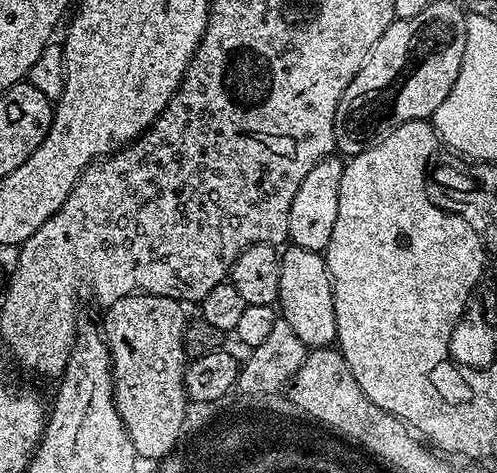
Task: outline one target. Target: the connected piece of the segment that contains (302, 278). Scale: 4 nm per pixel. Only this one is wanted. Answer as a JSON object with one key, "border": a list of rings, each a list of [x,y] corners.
{"border":[[[288,244],[279,258],[279,274],[281,283],[277,305],[281,310],[282,320],[287,321],[289,327],[293,327],[293,331],[301,339],[301,343],[311,349],[334,346],[337,341],[337,319],[326,256],[309,251],[305,247]]]}

